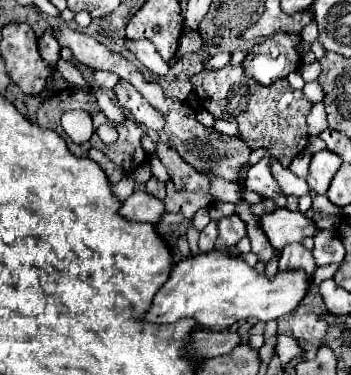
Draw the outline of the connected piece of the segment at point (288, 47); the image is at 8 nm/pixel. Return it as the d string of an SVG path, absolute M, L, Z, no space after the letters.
M276 32L274 36L256 44L244 60L246 74L256 78L256 82L262 86L286 78L290 72L302 66L302 58L296 52L300 40L300 34Z

